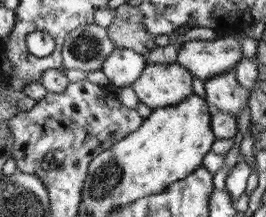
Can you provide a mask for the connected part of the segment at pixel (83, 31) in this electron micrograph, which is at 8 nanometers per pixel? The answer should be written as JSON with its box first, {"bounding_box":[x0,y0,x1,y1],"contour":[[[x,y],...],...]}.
{"bounding_box":[63,23,115,71],"contour":[[[92,23],[75,28],[63,44],[63,66],[97,71],[115,48],[104,27]]]}

